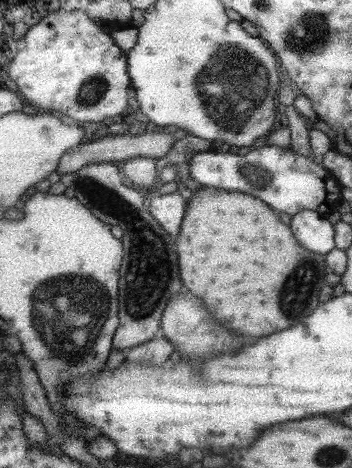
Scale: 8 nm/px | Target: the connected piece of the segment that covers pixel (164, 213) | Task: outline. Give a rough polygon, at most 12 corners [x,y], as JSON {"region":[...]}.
{"region":[[177,193],[152,197],[149,214],[177,236],[187,198]]}

